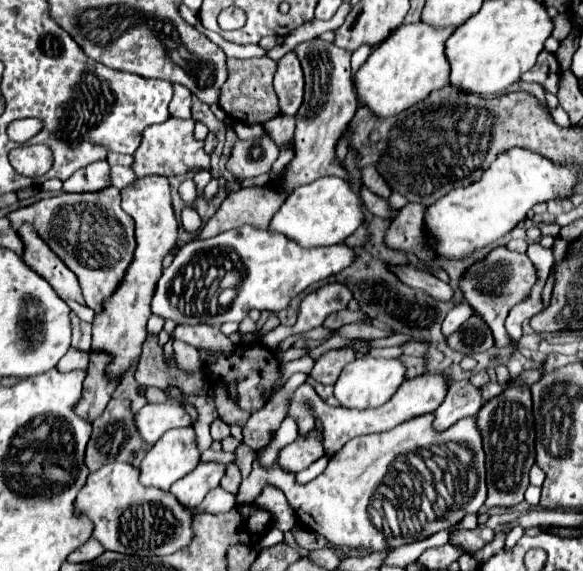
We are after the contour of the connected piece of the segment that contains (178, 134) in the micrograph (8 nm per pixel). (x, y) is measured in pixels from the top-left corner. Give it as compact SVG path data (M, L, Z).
M170 118L164 124L146 128L144 136L142 136L142 144L136 150L134 158L136 160L131 167L139 178L147 176L147 174L160 174L160 176L186 174L188 170L194 170L194 168L210 170L210 156L204 152L204 140L194 138L194 120Z

